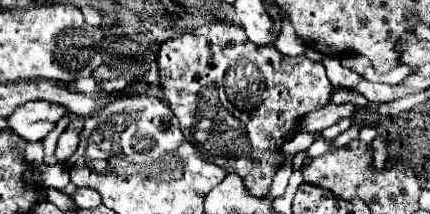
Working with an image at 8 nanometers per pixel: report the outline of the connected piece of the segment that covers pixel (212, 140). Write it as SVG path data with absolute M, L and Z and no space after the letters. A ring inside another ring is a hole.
M225 23L204 25L198 31L186 32L162 43L158 51L158 75L164 97L168 99L172 113L176 113L180 119L182 133L188 143L192 143L196 151L208 159L208 163L216 163L226 173L240 175L248 191L260 197L266 197L270 191L272 177L282 165L280 147L298 133L296 123L300 123L306 113L324 107L330 101L332 91L322 63L310 61L304 55L282 55L276 47L270 45L254 45L238 25ZM225 35L228 35L228 45L232 45L232 53L225 51Z

